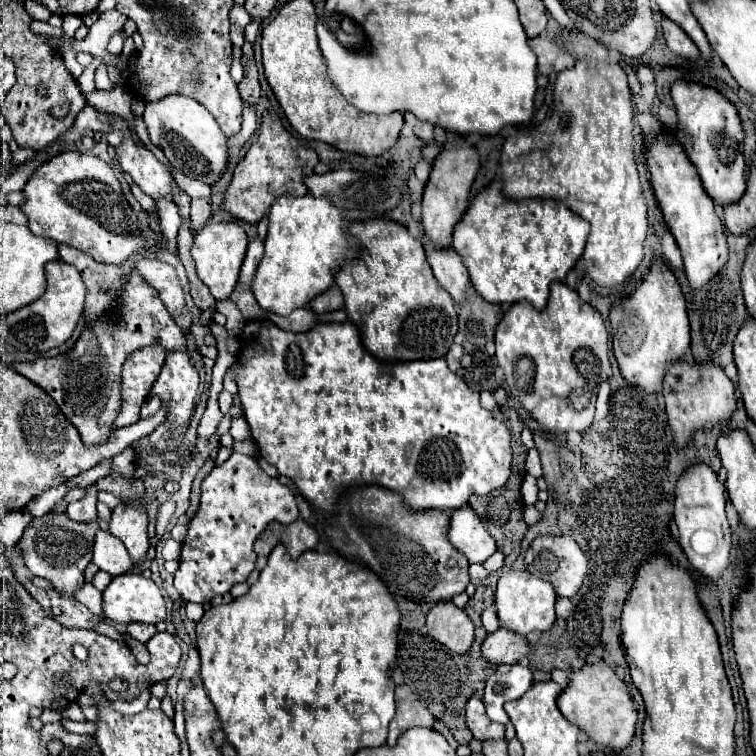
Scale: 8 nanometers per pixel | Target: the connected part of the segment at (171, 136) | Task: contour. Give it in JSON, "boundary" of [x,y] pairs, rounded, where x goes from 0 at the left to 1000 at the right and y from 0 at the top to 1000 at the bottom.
{"boundary":[[[222,124],[206,135],[193,135],[190,161],[201,190],[217,201],[233,225],[249,235],[278,238],[278,243],[294,233],[302,217],[299,180],[265,135],[241,124]]]}

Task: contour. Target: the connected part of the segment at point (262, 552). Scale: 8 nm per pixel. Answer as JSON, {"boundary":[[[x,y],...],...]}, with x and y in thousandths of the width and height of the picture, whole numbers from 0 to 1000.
{"boundary":[[[394,685],[392,690],[386,690],[381,696],[370,693],[370,690],[357,690],[357,696],[352,696],[352,701],[339,712],[336,730],[341,735],[354,735],[368,717],[373,717],[381,725],[386,738],[394,738],[399,730],[413,728],[418,722],[421,706],[399,685]]]}

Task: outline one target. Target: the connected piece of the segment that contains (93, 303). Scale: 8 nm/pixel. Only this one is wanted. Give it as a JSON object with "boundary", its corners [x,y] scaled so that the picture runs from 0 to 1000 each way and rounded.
{"boundary":[[[77,323],[77,336],[85,347],[98,349],[114,376],[114,429],[138,415],[138,410],[153,405],[153,389],[172,365],[172,357],[127,347],[119,336],[98,331],[87,323]]]}

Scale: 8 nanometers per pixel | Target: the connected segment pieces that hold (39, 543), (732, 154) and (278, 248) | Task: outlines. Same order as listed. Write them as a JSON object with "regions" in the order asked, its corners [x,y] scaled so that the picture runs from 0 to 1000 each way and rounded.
{"regions":[[[[63,677],[53,685],[45,685],[40,696],[32,701],[26,717],[21,725],[26,725],[34,749],[45,762],[56,762],[71,772],[71,778],[79,780],[79,786],[98,788],[101,778],[111,772],[111,751],[122,741],[122,722],[124,722],[124,706],[130,701],[130,690],[101,690],[93,688],[87,680]]],[[[894,106],[889,111],[889,132],[897,148],[894,183],[902,188],[913,214],[923,222],[939,262],[955,272],[981,262],[987,251],[984,172],[974,140],[947,116],[907,106]]],[[[410,257],[397,262],[368,262],[357,275],[354,291],[352,333],[339,354],[333,386],[347,410],[381,418],[384,410],[405,405],[439,378],[447,349],[466,336],[466,320],[458,312],[460,294],[431,262]]]]}

